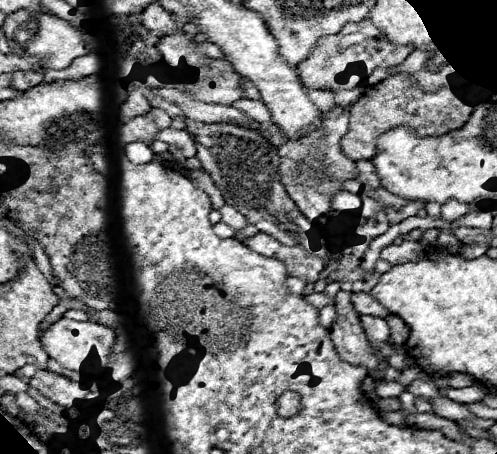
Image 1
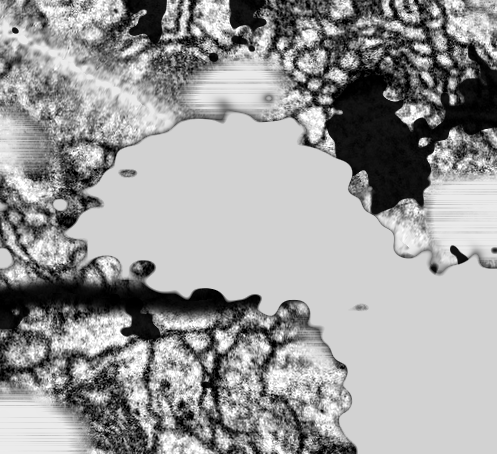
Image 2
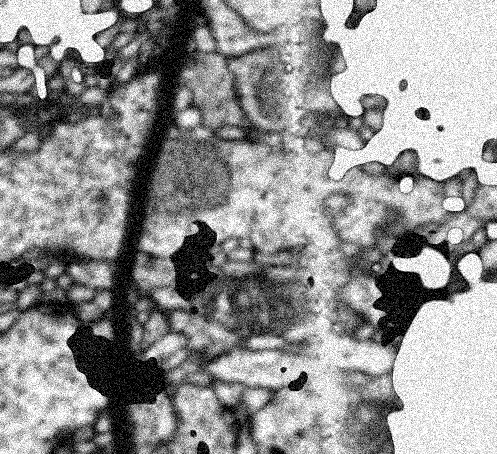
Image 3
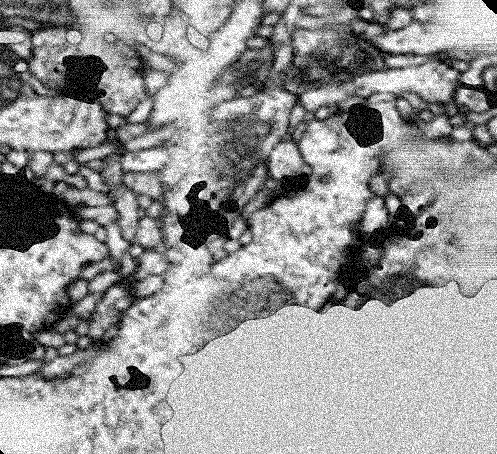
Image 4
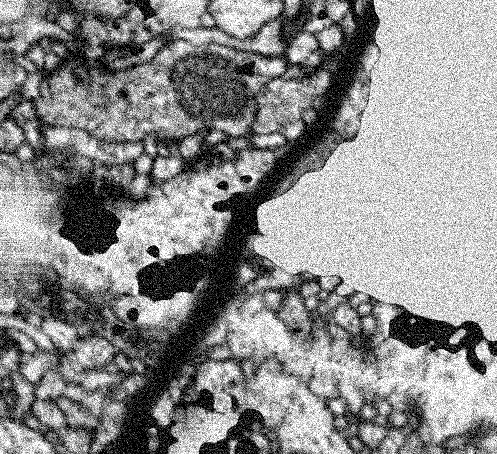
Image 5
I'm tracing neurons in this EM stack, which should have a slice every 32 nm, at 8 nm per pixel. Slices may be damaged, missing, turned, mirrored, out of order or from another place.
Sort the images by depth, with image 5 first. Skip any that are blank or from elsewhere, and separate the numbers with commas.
5, 4, 3, 2, 1

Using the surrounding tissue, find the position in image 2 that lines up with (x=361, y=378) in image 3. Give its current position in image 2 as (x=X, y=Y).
(x=103, y=359)

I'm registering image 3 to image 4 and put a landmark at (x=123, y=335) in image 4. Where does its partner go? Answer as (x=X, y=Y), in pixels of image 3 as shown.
(x=92, y=247)

